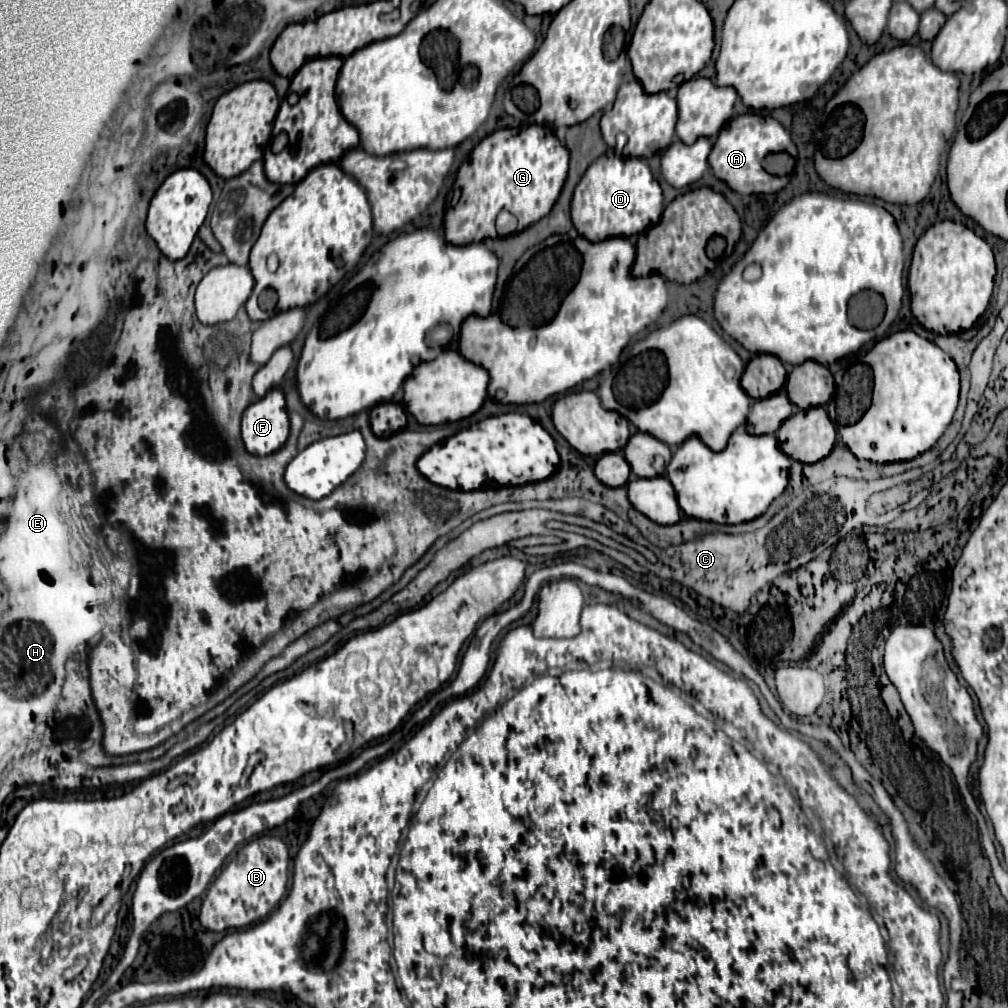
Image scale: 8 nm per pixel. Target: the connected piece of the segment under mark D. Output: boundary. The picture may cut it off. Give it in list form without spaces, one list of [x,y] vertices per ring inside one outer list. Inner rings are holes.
[[[606,153],[582,175],[572,197],[572,223],[582,237],[596,243],[608,237],[632,237],[658,223],[662,189],[642,159]]]

